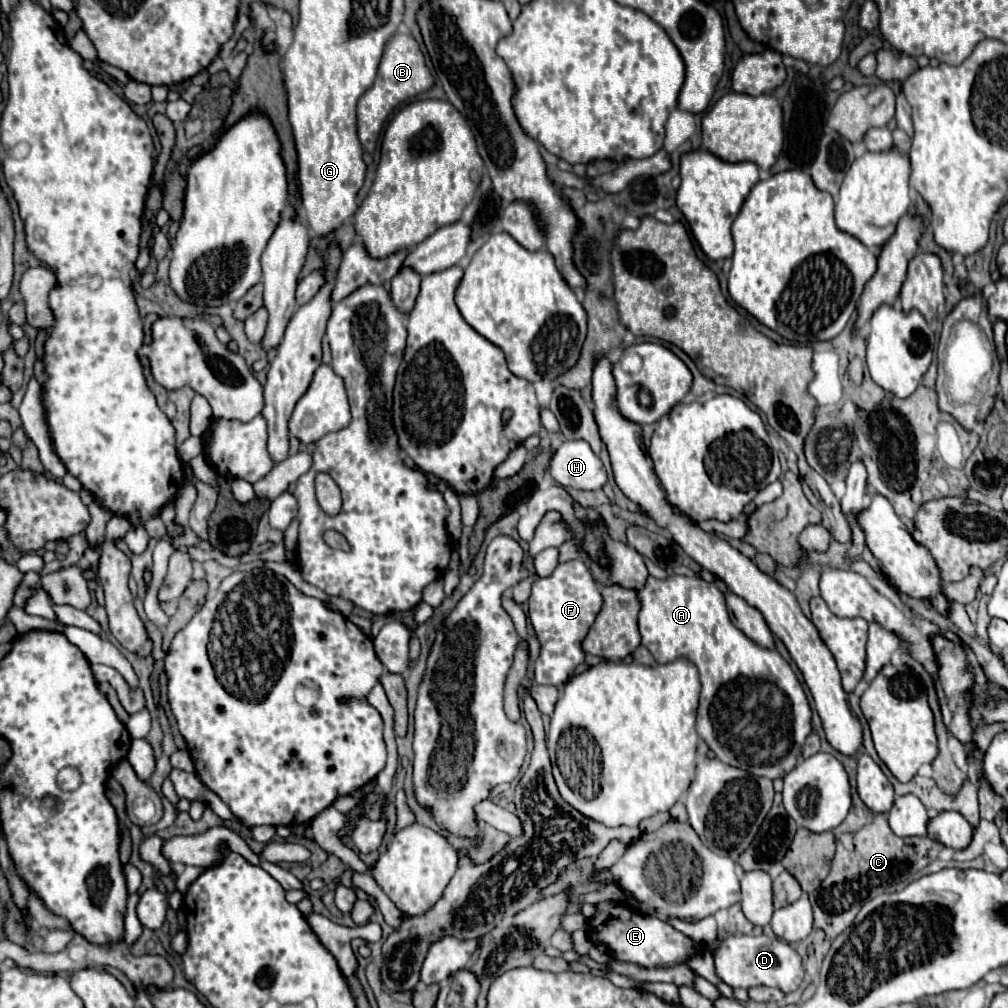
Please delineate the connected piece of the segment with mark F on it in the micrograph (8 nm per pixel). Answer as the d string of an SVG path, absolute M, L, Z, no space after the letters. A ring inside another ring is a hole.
M569 560L559 564L551 576L537 578L533 582L533 590L527 604L531 626L535 628L537 640L541 644L541 652L535 662L535 682L561 686L585 660L581 642L585 640L585 634L589 632L593 620L603 606L603 596L597 588L597 582L593 582L593 576L589 574L585 562Z

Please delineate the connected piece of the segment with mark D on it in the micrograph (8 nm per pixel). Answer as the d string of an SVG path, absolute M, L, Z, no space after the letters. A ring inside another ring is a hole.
M723 936L723 944L715 950L715 970L717 976L733 988L751 986L777 986L783 994L795 992L803 984L803 962L797 950L779 938L761 936Z

